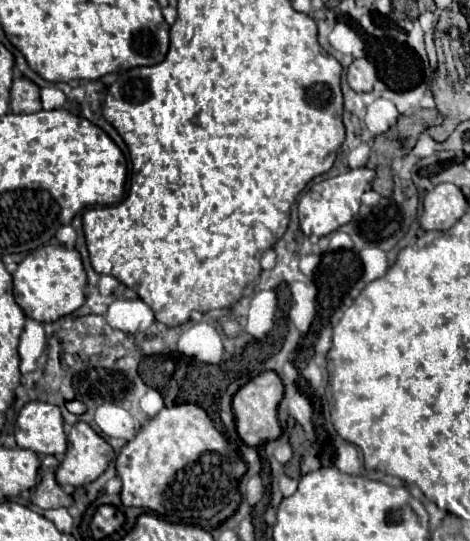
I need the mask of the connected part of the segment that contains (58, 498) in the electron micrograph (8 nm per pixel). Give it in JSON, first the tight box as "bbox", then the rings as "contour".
{"bbox":[32,456,72,508],"contour":[[[44,456],[40,466],[40,482],[32,492],[32,504],[38,508],[68,508],[72,504],[72,496],[66,494],[58,482],[54,480],[54,472],[58,468],[58,460],[54,456]]]}

